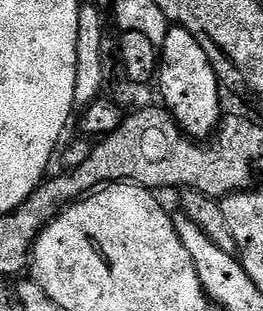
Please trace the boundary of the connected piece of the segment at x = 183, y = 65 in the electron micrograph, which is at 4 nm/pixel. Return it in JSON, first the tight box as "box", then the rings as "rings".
{"box":[158,28,222,139],"rings":[[[169,28],[164,44],[159,46],[160,68],[158,70],[158,86],[163,108],[172,114],[177,125],[193,139],[208,139],[220,128],[220,89],[222,82],[216,76],[214,67],[198,44],[198,39],[190,35],[190,31]]]}

